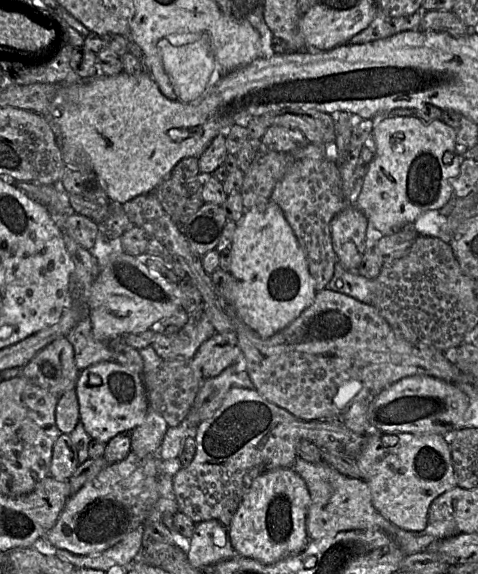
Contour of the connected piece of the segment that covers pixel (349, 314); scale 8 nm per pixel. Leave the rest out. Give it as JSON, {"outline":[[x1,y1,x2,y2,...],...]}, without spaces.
{"outline":[[154,192,139,195,123,204,130,222,146,232,149,238,159,240,179,261,199,292,204,310,216,333,234,331,244,356,244,369,248,372,253,388,264,398,302,420,339,419,351,404,373,398,397,381,414,375,428,375,447,382,459,381,459,370,436,348,424,343,411,343,399,336,371,304,357,301,342,293,323,289,316,292,313,303,287,327,269,338,260,337,245,325,239,317,231,320,219,305,217,291,197,256,191,250,185,236,165,212]]}

